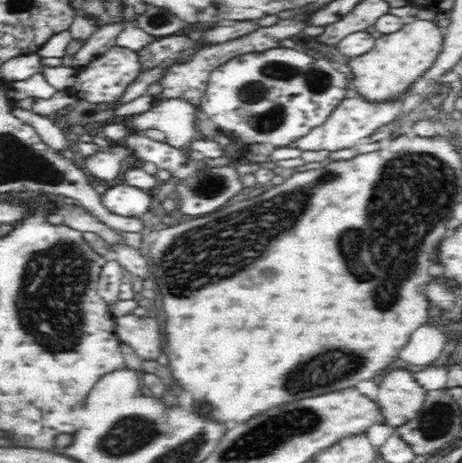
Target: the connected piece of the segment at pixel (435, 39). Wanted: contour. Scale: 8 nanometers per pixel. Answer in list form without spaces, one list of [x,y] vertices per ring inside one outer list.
[[[414,16],[407,23],[390,34],[375,38],[372,50],[349,61],[352,86],[360,96],[372,102],[394,100],[410,88],[410,84],[420,78],[436,60],[443,47],[444,29],[436,25],[437,21],[420,20]]]

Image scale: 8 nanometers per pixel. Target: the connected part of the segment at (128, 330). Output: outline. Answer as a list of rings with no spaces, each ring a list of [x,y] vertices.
[[[126,313],[116,317],[115,320],[119,340],[132,346],[142,360],[156,359],[162,352],[166,352],[160,324],[154,318],[138,317],[133,313]]]

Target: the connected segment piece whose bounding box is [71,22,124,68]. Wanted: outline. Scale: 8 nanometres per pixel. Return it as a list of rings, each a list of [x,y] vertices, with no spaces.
[[[124,22],[110,23],[98,28],[90,38],[84,41],[84,44],[74,52],[71,61],[72,67],[81,68],[85,64],[92,62],[96,57],[104,54],[108,48],[116,46],[116,36],[124,28]]]

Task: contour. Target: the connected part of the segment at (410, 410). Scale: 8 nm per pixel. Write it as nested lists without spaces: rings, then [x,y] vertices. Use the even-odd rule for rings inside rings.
[[[392,370],[380,382],[376,404],[386,426],[402,426],[416,418],[426,400],[426,390],[412,378],[408,370]]]

